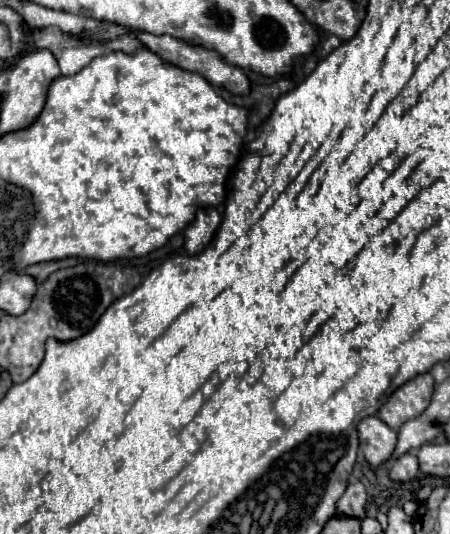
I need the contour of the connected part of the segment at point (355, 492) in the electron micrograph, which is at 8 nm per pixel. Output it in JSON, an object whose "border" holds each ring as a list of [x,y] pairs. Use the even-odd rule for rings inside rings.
{"border":[[[361,482],[349,484],[344,496],[338,502],[338,512],[344,512],[346,516],[358,516],[358,518],[366,518],[366,502],[367,493]],[[350,506],[350,510],[348,510]]]}

